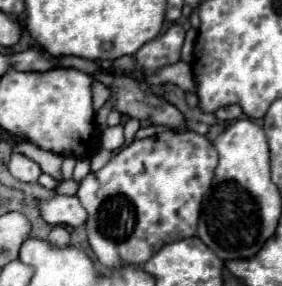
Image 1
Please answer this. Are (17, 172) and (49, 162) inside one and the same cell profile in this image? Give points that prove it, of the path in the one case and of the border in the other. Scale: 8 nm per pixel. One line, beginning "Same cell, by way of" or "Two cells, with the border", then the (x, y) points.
Two cells, with the border (12, 151), (21, 152), (22, 154), (28, 156), (28, 158), (34, 160), (34, 162), (37, 162), (40, 165), (40, 168), (42, 169), (43, 173)

